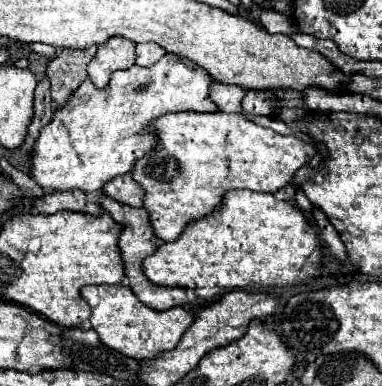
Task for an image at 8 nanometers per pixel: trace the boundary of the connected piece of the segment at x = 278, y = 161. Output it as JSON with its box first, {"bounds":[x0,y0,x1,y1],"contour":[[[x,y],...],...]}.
{"bounds":[131,111,315,241],"contour":[[[223,111],[167,113],[155,119],[151,127],[155,127],[157,145],[153,151],[145,153],[141,159],[135,161],[131,177],[145,191],[143,207],[149,213],[155,237],[161,241],[175,241],[191,219],[199,219],[209,211],[213,211],[221,203],[225,191],[251,189],[251,191],[275,193],[277,189],[287,187],[293,179],[293,173],[305,163],[309,163],[311,157],[315,155],[313,145],[305,143],[303,139],[295,135],[279,135],[273,129],[257,125],[243,113],[223,113]]]}

